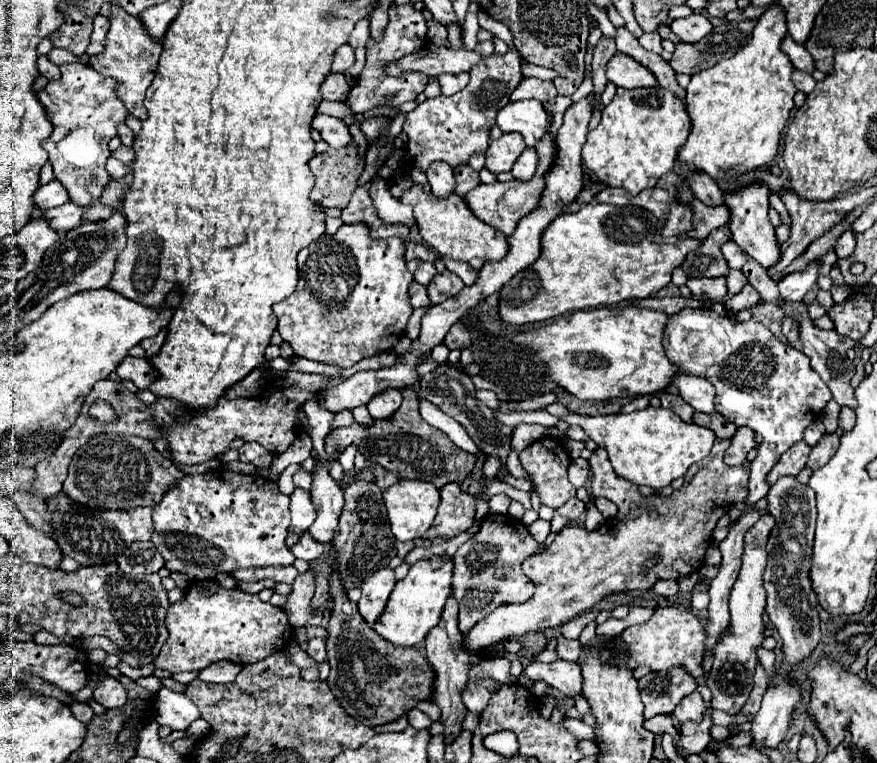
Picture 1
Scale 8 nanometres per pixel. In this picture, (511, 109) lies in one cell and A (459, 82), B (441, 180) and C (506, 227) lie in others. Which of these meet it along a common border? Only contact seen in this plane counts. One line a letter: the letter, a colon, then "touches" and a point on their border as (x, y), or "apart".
A: apart
B: apart
C: touches (541, 138)

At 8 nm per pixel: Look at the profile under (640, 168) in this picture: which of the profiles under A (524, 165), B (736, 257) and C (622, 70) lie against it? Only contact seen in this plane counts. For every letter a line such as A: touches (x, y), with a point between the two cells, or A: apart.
A: apart
B: apart
C: touches (638, 87)

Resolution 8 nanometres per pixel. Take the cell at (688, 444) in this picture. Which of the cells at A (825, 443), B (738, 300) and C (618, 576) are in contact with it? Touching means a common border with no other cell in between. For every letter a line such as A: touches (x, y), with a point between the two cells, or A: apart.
A: apart
B: apart
C: touches (613, 468)

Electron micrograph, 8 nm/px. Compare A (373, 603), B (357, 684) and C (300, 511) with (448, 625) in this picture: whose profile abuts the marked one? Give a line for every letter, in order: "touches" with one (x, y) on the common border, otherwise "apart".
A: apart
B: touches (434, 672)
C: apart

